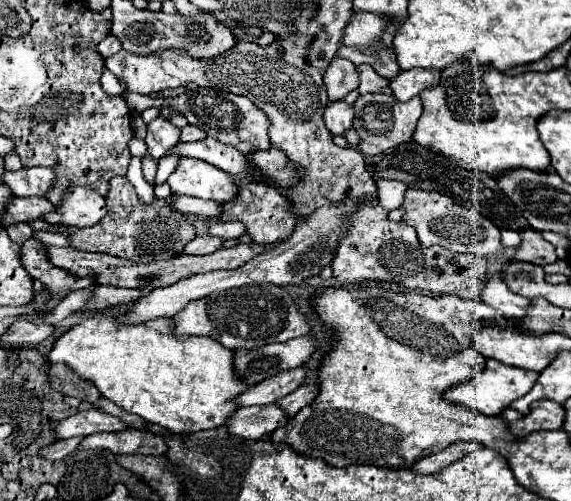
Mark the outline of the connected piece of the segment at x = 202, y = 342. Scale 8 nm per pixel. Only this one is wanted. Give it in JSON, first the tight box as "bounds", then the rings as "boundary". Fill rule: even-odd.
{"bounds":[48,315,246,433],"boundary":[[[102,315],[86,319],[84,323],[74,325],[70,331],[60,335],[48,355],[50,363],[68,363],[76,375],[96,383],[102,397],[120,405],[124,411],[140,415],[148,423],[162,425],[174,433],[194,433],[204,429],[222,427],[226,417],[236,411],[236,405],[230,403],[232,397],[246,391],[232,369],[232,351],[224,349],[212,337],[186,337],[174,335],[170,321],[166,317],[144,321],[144,323],[124,323],[120,315]]]}

